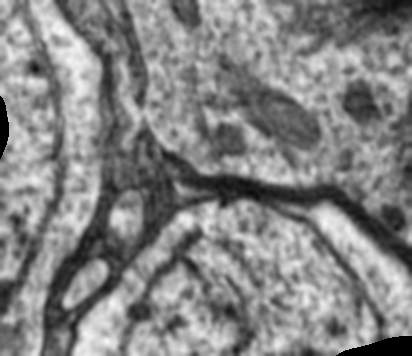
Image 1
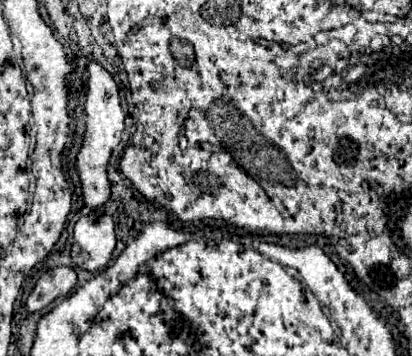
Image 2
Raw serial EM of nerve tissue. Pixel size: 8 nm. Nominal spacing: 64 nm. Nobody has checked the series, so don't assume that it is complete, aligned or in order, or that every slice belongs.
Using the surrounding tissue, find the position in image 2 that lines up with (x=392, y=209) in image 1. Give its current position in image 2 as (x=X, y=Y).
(x=382, y=266)

